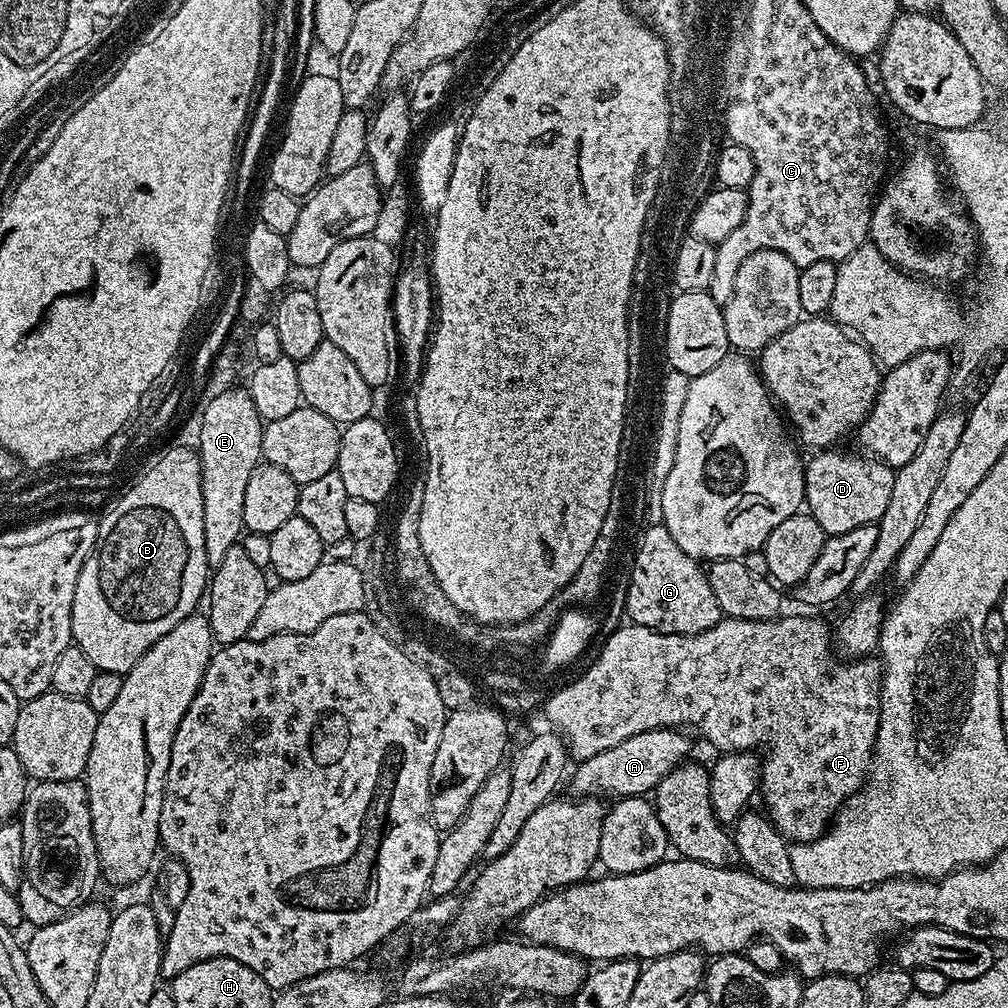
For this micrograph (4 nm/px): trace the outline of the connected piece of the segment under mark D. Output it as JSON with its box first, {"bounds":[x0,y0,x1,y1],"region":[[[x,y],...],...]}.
{"bounds":[804,450,894,537],"region":[[[820,450],[804,469],[804,498],[806,512],[822,526],[825,537],[846,534],[846,530],[858,530],[858,526],[877,523],[894,491],[894,469],[867,454],[855,456],[852,452]]]}

